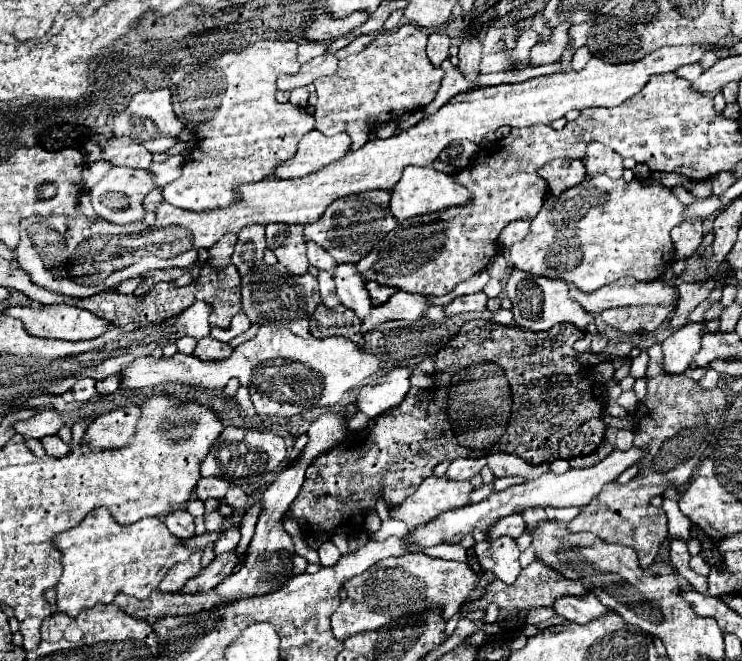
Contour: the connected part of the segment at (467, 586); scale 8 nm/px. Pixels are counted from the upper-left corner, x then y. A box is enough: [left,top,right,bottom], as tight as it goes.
[332,553,478,641]

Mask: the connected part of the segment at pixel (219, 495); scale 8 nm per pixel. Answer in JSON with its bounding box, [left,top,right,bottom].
[196,477,228,501]

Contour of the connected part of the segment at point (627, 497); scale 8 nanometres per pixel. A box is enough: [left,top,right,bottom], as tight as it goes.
[568,343,726,569]

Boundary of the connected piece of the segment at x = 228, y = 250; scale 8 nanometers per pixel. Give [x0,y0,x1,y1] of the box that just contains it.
[208,235,236,269]

